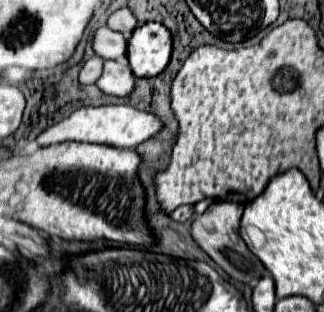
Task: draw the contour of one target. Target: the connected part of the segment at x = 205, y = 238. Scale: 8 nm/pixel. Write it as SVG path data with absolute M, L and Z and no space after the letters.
M213 202L203 214L197 214L191 220L191 238L195 244L207 252L217 266L221 266L235 282L255 284L263 274L263 264L249 252L243 238L239 236L239 218L243 214L243 206L237 202Z

